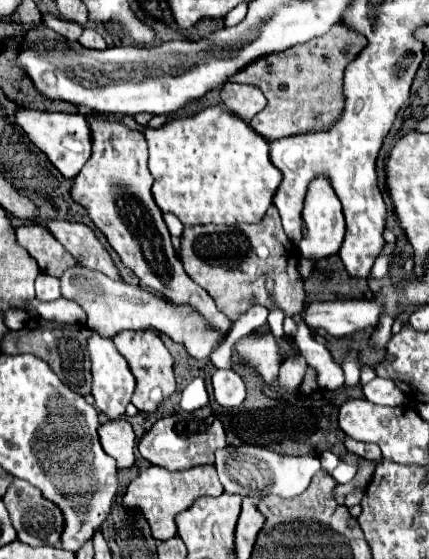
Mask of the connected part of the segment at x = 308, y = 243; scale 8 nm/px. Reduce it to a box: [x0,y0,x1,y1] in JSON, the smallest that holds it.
[299,176,345,258]

